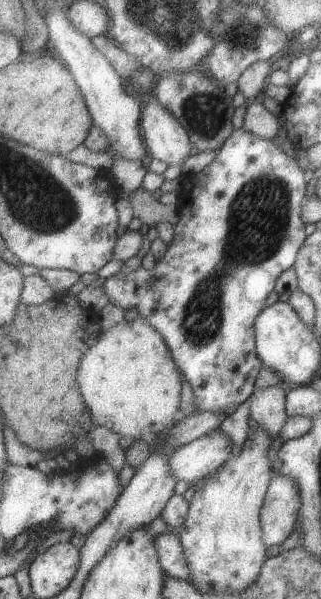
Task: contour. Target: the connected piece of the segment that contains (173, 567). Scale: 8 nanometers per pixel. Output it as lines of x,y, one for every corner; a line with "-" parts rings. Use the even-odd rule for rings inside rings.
175,530
174,533
159,535
156,543
158,543
162,567
170,573
170,577
192,582
193,571
190,569
190,560
186,555
181,534

